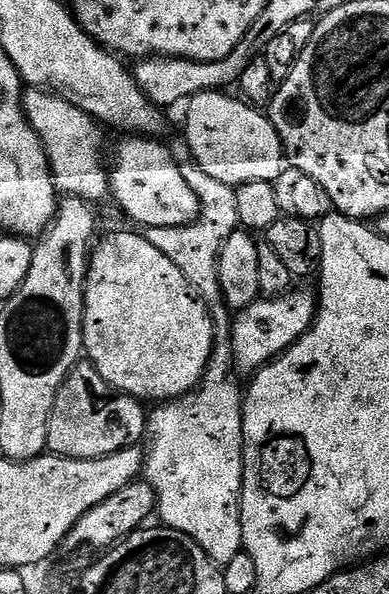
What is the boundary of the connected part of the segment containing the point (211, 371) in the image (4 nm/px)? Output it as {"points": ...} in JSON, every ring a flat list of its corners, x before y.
{"points":[[178,135,175,141,169,142,170,152,174,154,180,172,188,187,196,191,200,211,198,218,191,225,184,227,145,227,140,236,148,239,152,247,162,254,168,255,176,268,188,279,188,283,196,290,206,308,210,310,210,318,214,321,214,346,208,359,208,367,202,376,202,384,197,385,191,393,186,393,177,401,168,401,157,406,155,413,148,417,148,433,150,446,144,449,144,480,150,484,158,496,157,516,162,516,161,524,167,529,175,529,200,545,214,564,226,566,236,555,243,552,242,547,242,398,243,390,238,389,234,382,234,352,232,351,232,313,225,301,222,291,218,288,218,256,220,247,226,240,240,229,240,214,236,204,236,188,228,183,220,183,220,179,212,179,204,167,194,162,190,153,190,144,185,136]]}

